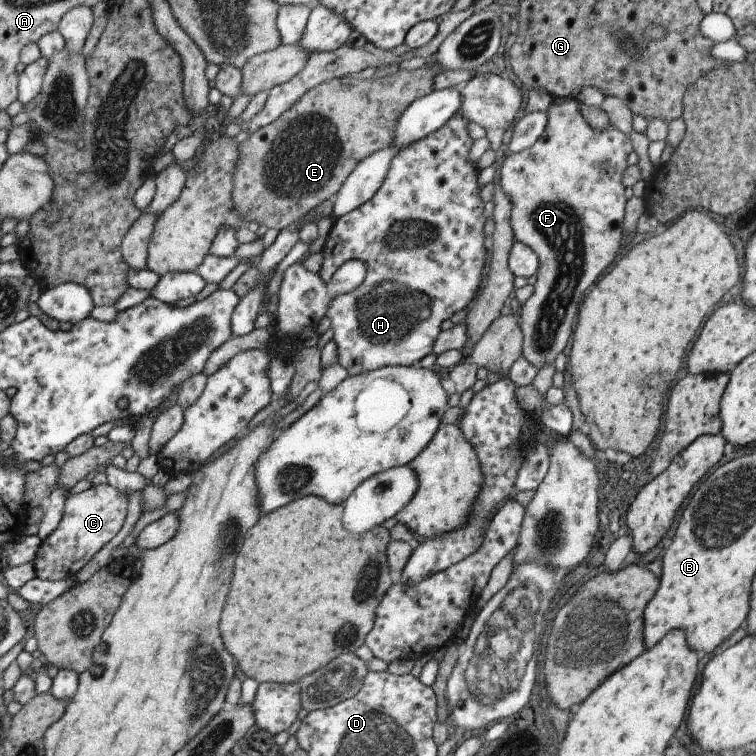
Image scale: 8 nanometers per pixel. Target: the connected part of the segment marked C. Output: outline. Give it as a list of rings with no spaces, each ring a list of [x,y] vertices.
[[[109,484],[93,486],[79,494],[67,495],[61,520],[37,548],[33,571],[40,582],[62,581],[75,574],[95,553],[107,544],[122,527],[128,500]]]

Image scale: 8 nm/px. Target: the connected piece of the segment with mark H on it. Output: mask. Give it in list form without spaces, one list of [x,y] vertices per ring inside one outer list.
[[[459,111],[455,112],[441,128],[436,132],[421,138],[405,146],[390,160],[388,171],[385,173],[382,185],[379,186],[377,192],[371,197],[371,200],[364,202],[361,206],[353,209],[347,214],[337,217],[333,226],[328,232],[328,236],[323,244],[320,253],[323,258],[323,263],[318,272],[320,279],[327,282],[331,275],[344,262],[356,260],[364,264],[365,274],[363,280],[352,290],[342,295],[336,296],[326,310],[327,320],[329,320],[329,328],[333,331],[332,340],[335,343],[337,352],[337,363],[339,363],[348,372],[348,376],[356,375],[357,373],[364,373],[386,366],[402,366],[410,367],[416,365],[423,356],[430,354],[436,336],[440,333],[440,324],[449,319],[455,312],[463,310],[469,304],[475,294],[477,294],[477,286],[481,280],[481,272],[485,266],[485,246],[483,245],[483,205],[479,197],[480,187],[477,185],[477,175],[475,165],[467,160],[469,148],[473,144],[474,139],[467,134],[467,124],[469,121],[465,120]]]

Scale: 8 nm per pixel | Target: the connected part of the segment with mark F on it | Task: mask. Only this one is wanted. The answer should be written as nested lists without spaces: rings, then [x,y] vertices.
[[[574,97],[552,101],[545,110],[547,124],[539,138],[525,150],[506,156],[499,168],[500,189],[510,204],[514,240],[531,247],[539,259],[533,292],[515,316],[522,332],[522,358],[537,370],[553,364],[557,354],[566,353],[578,305],[620,249],[626,202],[621,174],[627,166],[625,158],[632,152],[631,142],[627,134],[608,123],[605,130],[593,130],[578,111],[579,104]]]

